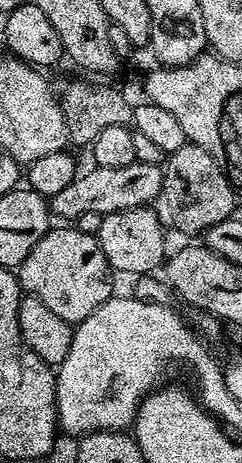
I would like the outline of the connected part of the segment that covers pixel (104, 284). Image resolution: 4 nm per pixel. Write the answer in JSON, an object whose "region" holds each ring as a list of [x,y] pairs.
{"region":[[[74,226],[52,227],[45,238],[29,250],[25,262],[18,266],[17,275],[19,287],[26,295],[41,298],[57,318],[65,318],[65,322],[72,326],[89,318],[101,302],[110,300],[113,295],[113,270],[107,264],[98,239]]]}

